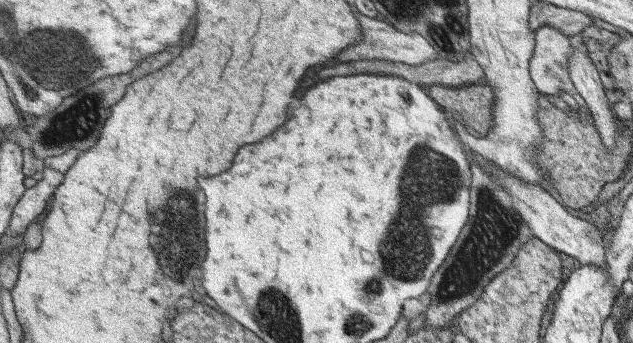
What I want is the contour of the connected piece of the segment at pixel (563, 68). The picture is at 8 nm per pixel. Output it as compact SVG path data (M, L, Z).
M551 25L536 31L536 47L530 69L541 94L558 96L557 92L576 92L568 73L568 56L572 53L568 36Z

